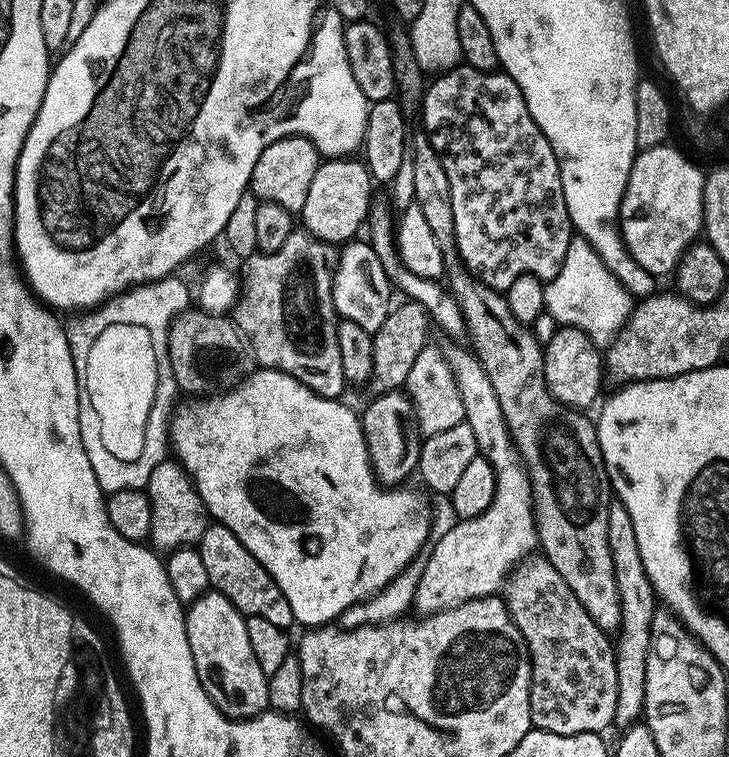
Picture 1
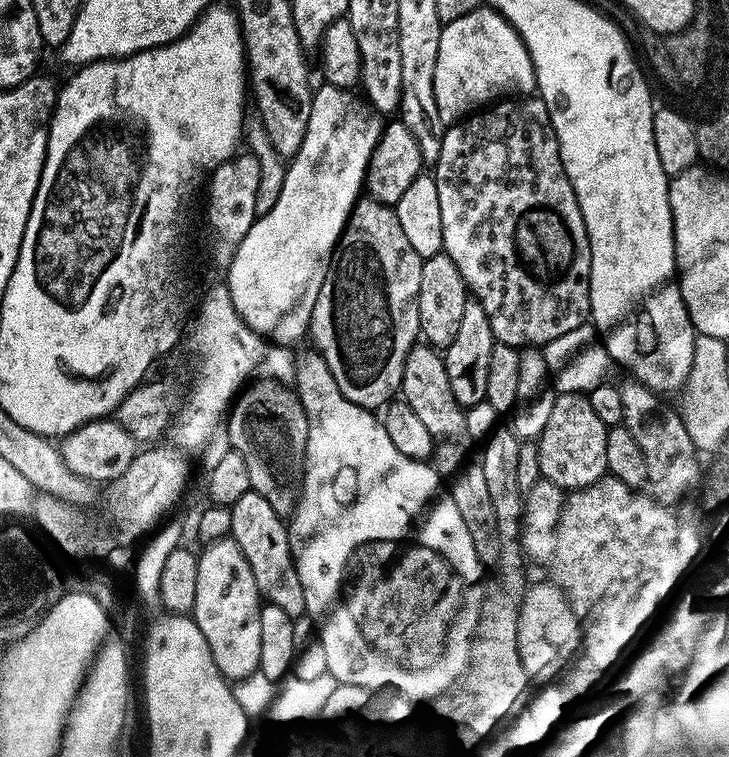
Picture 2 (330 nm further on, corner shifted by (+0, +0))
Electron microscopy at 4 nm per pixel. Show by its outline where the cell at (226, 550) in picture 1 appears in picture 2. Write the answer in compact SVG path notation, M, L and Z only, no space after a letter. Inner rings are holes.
M250 490L236 499L230 507L232 510L230 535L234 542L238 542L238 550L242 550L246 562L250 562L250 571L260 591L261 601L265 604L273 604L289 618L301 615L298 582L294 580L294 574L291 573L287 562L287 554L283 550L273 501Z

